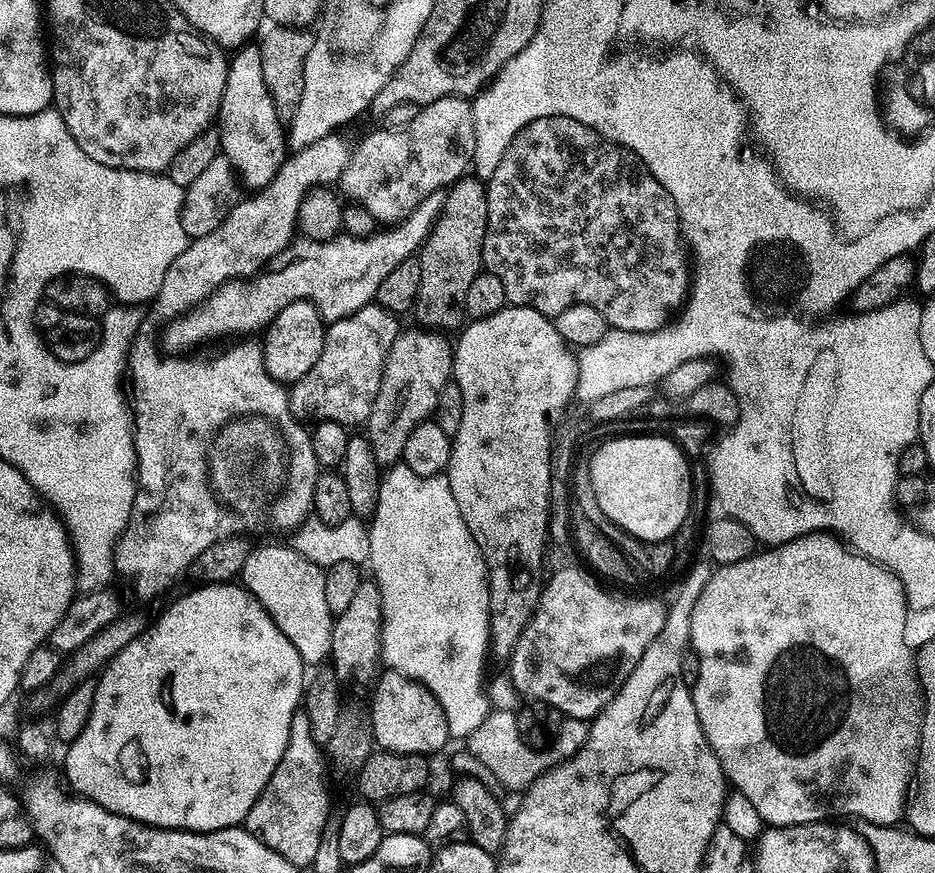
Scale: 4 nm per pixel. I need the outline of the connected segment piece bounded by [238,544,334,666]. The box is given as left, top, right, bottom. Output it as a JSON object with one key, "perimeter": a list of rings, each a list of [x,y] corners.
{"perimeter":[[[264,544],[261,548],[252,548],[247,553],[245,564],[239,572],[239,579],[242,581],[243,587],[251,596],[261,604],[270,614],[270,618],[278,626],[278,630],[282,632],[290,640],[294,646],[294,650],[298,650],[301,660],[305,665],[320,664],[329,659],[332,650],[332,621],[334,615],[329,606],[326,606],[326,578],[325,569],[316,565],[302,554],[296,552],[292,546],[283,548],[280,544]]]}

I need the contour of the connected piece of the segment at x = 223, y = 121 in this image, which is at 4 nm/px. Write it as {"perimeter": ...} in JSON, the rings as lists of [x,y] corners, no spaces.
{"perimeter":[[[249,42],[231,53],[218,127],[221,153],[236,169],[243,187],[245,184],[248,190],[265,188],[284,165],[286,128],[270,98],[270,90],[266,90],[266,78],[262,78],[262,54],[255,43]]]}

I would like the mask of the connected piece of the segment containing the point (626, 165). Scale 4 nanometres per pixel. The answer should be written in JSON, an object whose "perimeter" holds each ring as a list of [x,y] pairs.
{"perimeter":[[[547,116],[531,120],[508,143],[508,149],[500,155],[498,170],[486,181],[488,190],[488,221],[486,238],[482,246],[483,267],[502,282],[508,304],[513,308],[533,308],[538,314],[554,318],[571,304],[594,306],[602,318],[617,332],[657,332],[665,327],[684,308],[690,295],[690,252],[686,247],[684,232],[680,229],[680,215],[674,206],[674,198],[650,174],[650,170],[628,148],[607,140],[598,130],[582,122],[574,122],[569,116]]]}

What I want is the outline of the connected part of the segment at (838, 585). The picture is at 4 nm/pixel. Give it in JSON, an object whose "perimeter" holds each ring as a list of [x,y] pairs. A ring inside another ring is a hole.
{"perimeter":[[[812,532],[806,536],[798,537],[796,540],[786,541],[785,544],[776,547],[765,547],[763,550],[765,552],[757,551],[752,556],[746,557],[744,561],[719,565],[713,571],[710,582],[706,582],[706,590],[702,590],[702,594],[698,594],[698,602],[694,602],[694,614],[690,618],[690,634],[692,635],[690,648],[693,653],[696,651],[696,660],[700,663],[696,668],[696,684],[694,680],[691,685],[694,710],[698,710],[698,722],[702,722],[702,730],[706,734],[714,754],[720,760],[727,783],[735,791],[742,793],[746,798],[750,798],[750,803],[758,809],[758,814],[764,819],[765,825],[768,826],[784,828],[788,824],[815,824],[827,821],[829,818],[835,818],[840,812],[860,812],[861,816],[868,816],[868,819],[871,820],[893,820],[896,812],[900,810],[900,803],[904,795],[904,783],[906,783],[907,773],[910,771],[910,754],[914,751],[912,749],[912,736],[916,736],[916,714],[910,709],[909,704],[914,688],[910,679],[912,668],[909,663],[908,652],[900,641],[902,615],[900,587],[898,587],[896,580],[881,571],[881,568],[873,568],[872,564],[865,563],[865,560],[850,554],[849,550],[841,550],[832,541],[825,539],[821,532]],[[776,608],[784,608],[784,616],[776,616]],[[790,608],[794,610],[792,616],[788,612]]]}

